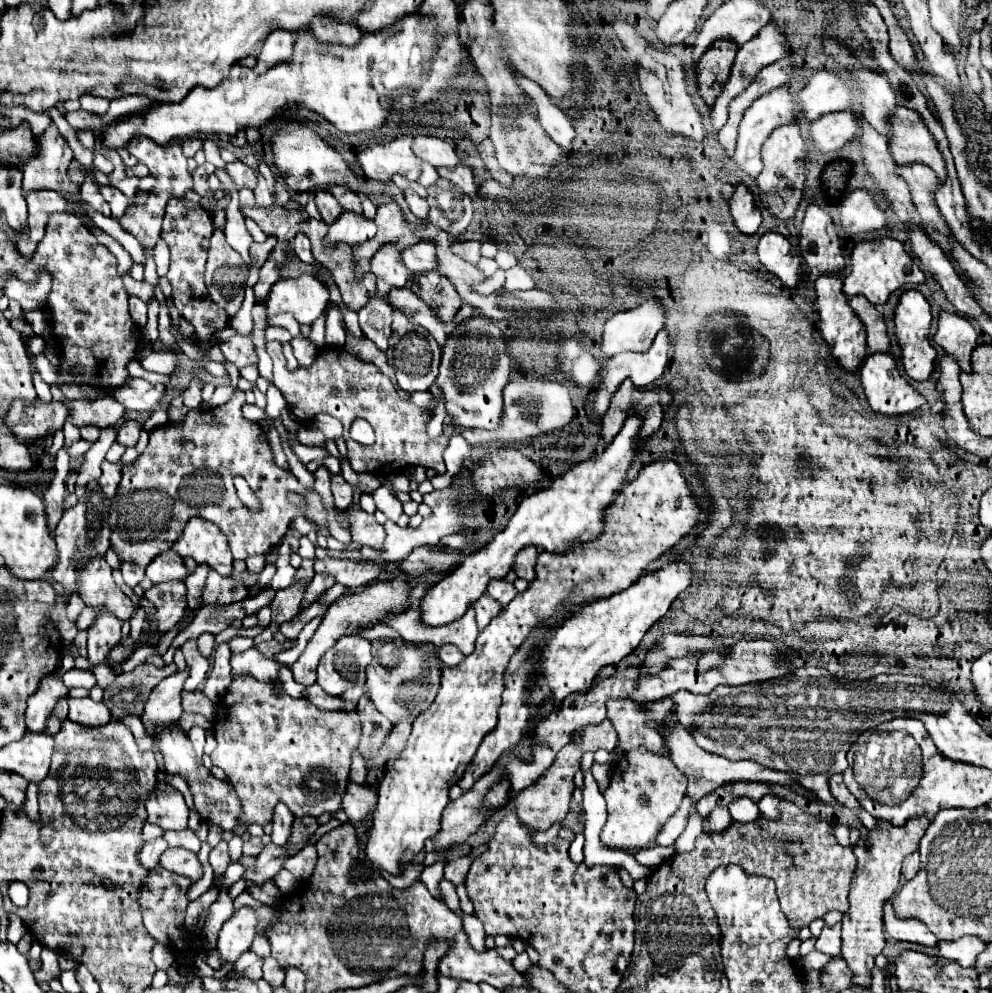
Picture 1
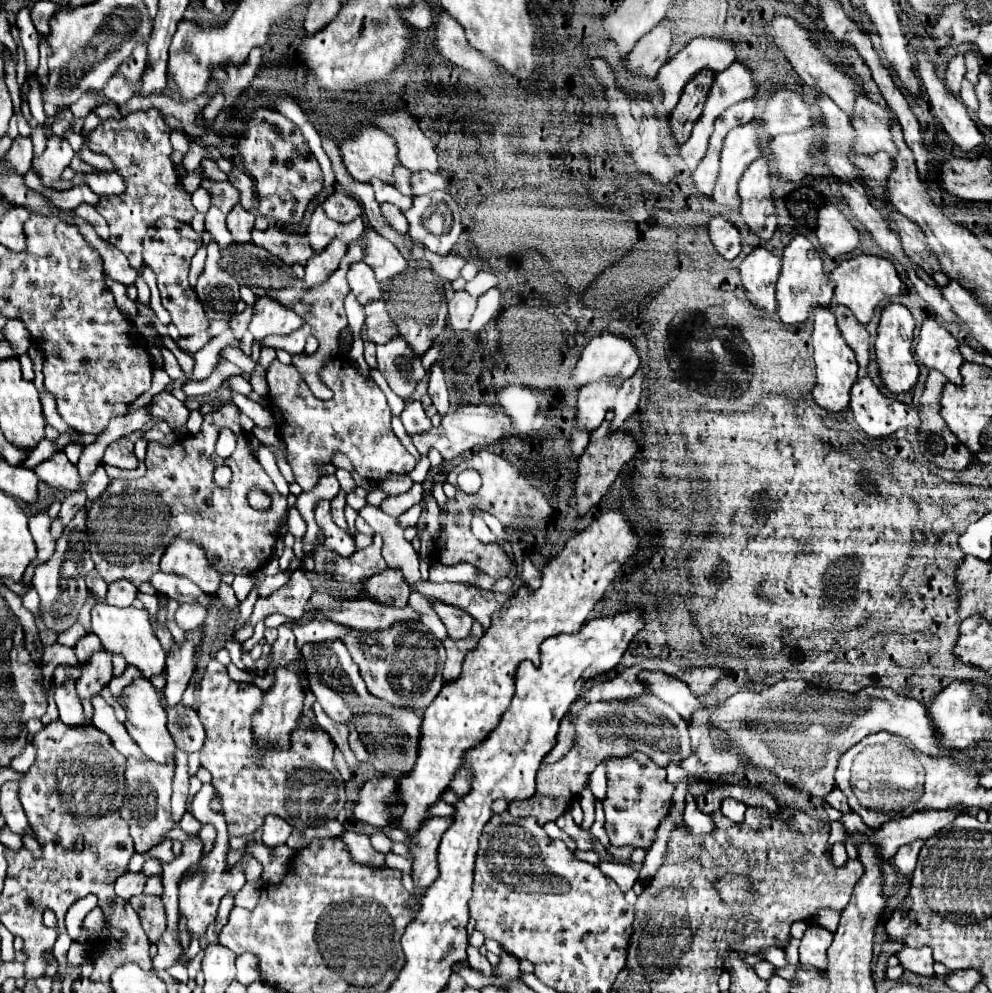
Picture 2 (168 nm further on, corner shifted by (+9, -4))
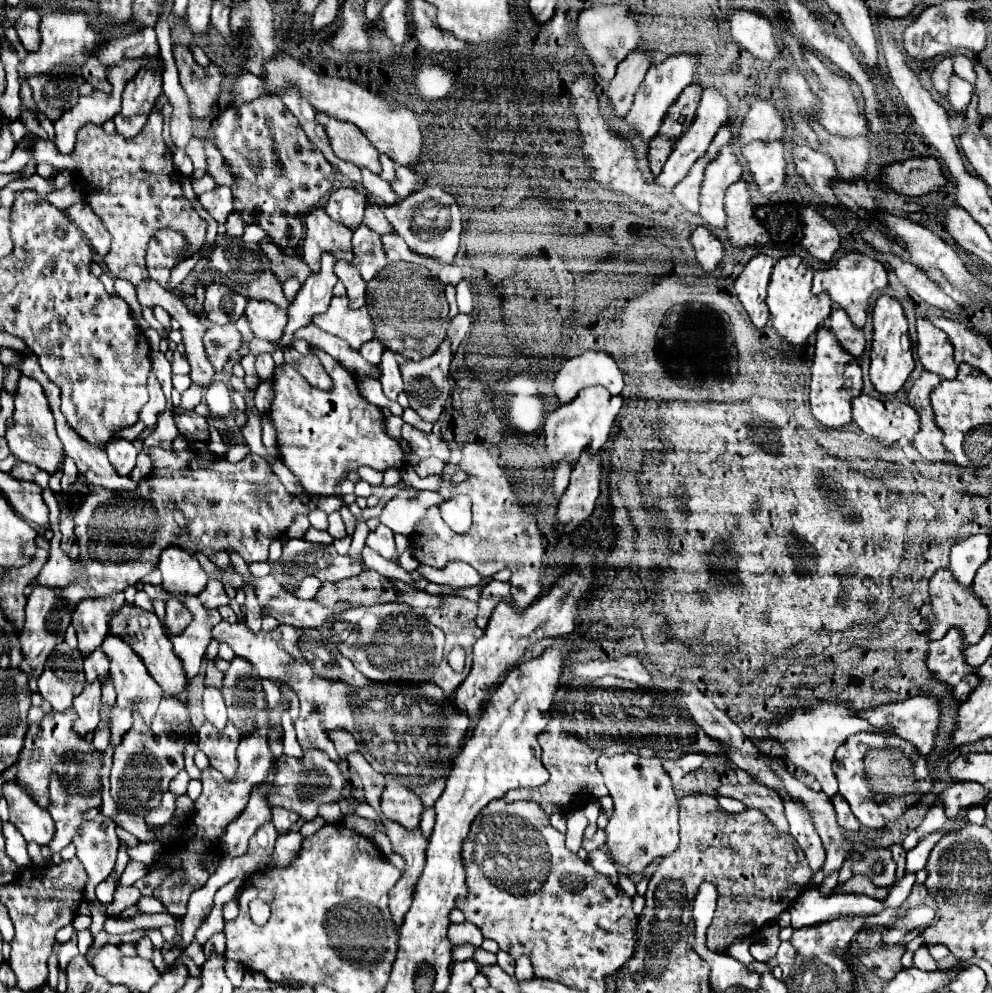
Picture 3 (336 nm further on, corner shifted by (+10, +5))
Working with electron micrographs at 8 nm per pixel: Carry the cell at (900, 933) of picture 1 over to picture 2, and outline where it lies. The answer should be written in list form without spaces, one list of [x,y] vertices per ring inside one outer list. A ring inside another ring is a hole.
[[[904,945],[900,951],[898,951],[898,959],[902,963],[904,969],[912,971],[912,973],[918,973],[918,975],[932,975],[932,965],[934,965],[934,959],[932,959],[932,949],[930,947],[908,947]]]

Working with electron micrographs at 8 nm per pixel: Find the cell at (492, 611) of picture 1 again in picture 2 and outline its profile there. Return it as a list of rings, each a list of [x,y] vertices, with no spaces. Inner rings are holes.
[[[436,603],[434,609],[436,609],[438,617],[442,619],[442,623],[446,625],[448,635],[452,639],[466,639],[470,635],[474,619],[466,611],[456,609],[454,605],[446,605],[446,603]]]

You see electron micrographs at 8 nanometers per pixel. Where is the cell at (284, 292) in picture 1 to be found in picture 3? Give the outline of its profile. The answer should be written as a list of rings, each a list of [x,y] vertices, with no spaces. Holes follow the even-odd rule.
[[[249,300],[245,316],[249,318],[251,332],[257,338],[269,340],[269,342],[279,342],[285,326],[287,326],[287,310],[271,304],[271,302]]]

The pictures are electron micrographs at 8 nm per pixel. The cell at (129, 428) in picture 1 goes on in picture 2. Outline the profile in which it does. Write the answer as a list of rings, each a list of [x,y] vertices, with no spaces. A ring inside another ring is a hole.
[[[120,437],[108,445],[104,463],[110,463],[116,467],[126,467],[126,469],[136,469],[138,461],[136,461],[132,449],[134,449],[134,443],[130,441],[130,437]]]

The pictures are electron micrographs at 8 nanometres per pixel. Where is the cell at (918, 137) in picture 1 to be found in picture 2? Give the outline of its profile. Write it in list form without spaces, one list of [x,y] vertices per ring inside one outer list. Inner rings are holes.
[[[858,97],[854,113],[850,115],[850,121],[856,129],[856,143],[854,143],[856,153],[876,155],[884,151],[890,157],[898,153],[898,147],[892,141],[890,115],[882,105],[866,97]]]

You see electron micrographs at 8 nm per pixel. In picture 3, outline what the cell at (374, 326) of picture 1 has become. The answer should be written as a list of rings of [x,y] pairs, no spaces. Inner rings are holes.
[[[371,340],[371,342],[367,344],[367,348],[359,348],[359,352],[361,352],[361,356],[363,356],[365,360],[369,360],[371,364],[379,364],[379,362],[381,362],[383,346],[381,346],[379,340]]]

